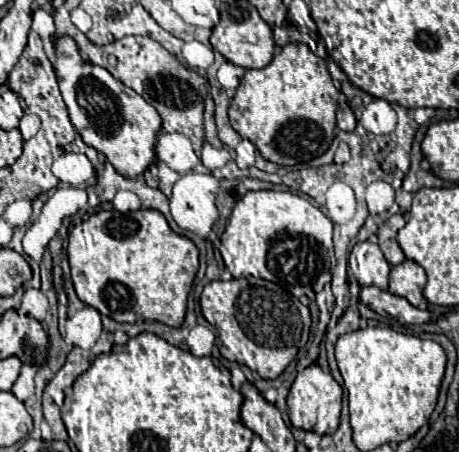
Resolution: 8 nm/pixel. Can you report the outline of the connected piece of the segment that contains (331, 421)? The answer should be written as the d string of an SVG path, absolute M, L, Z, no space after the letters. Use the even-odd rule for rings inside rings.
M310 365L296 375L288 393L288 415L294 427L304 431L316 431L318 435L332 435L340 423L340 407L342 387L330 373L322 371L318 365Z

